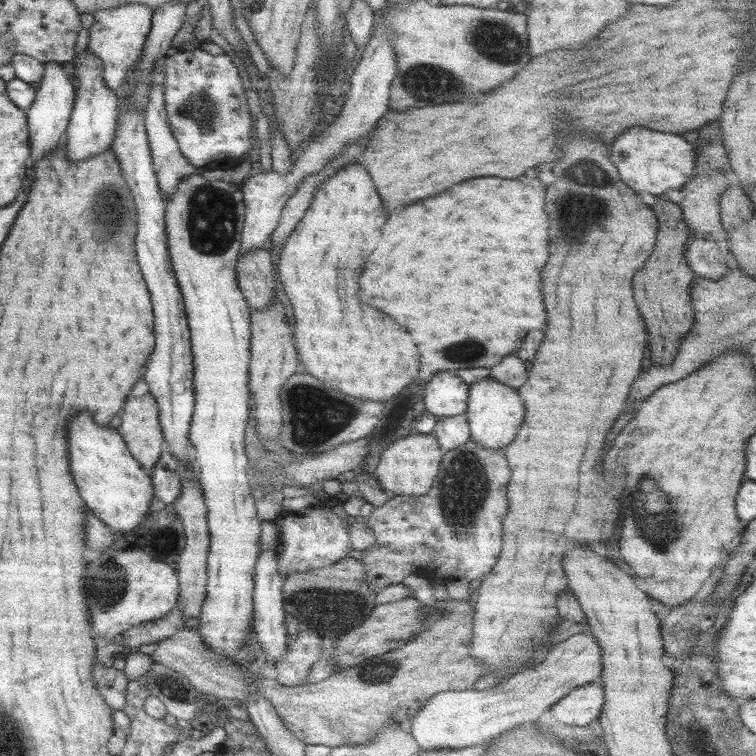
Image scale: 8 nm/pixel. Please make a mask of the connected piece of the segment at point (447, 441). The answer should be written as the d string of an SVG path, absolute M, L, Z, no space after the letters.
M461 414L461 416L455 416L455 418L437 420L437 424L433 428L433 436L435 436L435 440L437 440L437 444L443 452L465 446L471 440L467 416Z

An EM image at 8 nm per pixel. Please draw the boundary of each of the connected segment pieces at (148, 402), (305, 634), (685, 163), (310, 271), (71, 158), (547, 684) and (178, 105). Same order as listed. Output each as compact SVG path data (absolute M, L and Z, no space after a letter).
M149 394L137 398L129 396L119 414L119 420L121 424L117 432L123 436L131 456L139 462L139 466L149 476L165 444L155 400Z
M301 628L297 638L289 638L287 654L275 664L275 680L285 688L305 686L311 666L323 656L323 642L315 630Z
M625 130L609 146L611 162L619 172L619 180L635 192L647 192L647 196L661 196L667 190L683 188L683 184L695 174L697 148L693 148L679 134L663 134L653 130Z
M361 164L347 166L345 170L339 170L327 178L327 182L315 190L305 216L301 218L299 226L295 226L295 232L291 232L275 260L279 284L293 312L295 350L299 354L299 362L305 366L307 376L319 380L327 388L339 390L345 396L367 402L389 402L401 392L401 388L411 386L411 382L419 378L419 352L413 338L397 322L367 306L357 296L361 268L381 234L379 228L383 222L385 212L381 208L377 192L373 192L367 170Z
M81 54L73 58L75 72L79 78L79 90L75 94L73 110L69 116L67 130L63 134L63 152L69 164L79 164L89 158L97 158L103 152L111 150L111 144L115 142L115 132L117 132L117 120L119 120L119 96L113 94L105 84L101 76L101 62L93 58L93 54Z
M591 632L573 634L569 640L555 644L547 656L533 668L507 678L503 684L487 690L461 690L461 692L439 692L431 696L413 714L409 734L417 740L421 750L461 750L467 746L481 744L497 738L501 732L521 724L537 722L543 718L571 690L591 684L603 672L601 648Z
M201 48L177 52L163 58L163 98L171 134L181 154L195 168L215 170L231 168L235 160L251 146L251 118L247 92L239 80L239 70L229 54L211 56Z

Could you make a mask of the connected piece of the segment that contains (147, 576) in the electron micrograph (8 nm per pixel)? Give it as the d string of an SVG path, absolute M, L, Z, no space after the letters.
M141 550L103 554L95 562L89 562L87 572L85 590L87 612L91 616L91 636L95 638L95 664L111 668L115 658L125 660L127 648L121 644L123 632L155 622L179 604L179 580L175 568L165 562L155 562Z

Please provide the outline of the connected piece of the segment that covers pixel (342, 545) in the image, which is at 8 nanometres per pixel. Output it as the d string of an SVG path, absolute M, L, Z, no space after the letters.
M333 496L329 506L317 504L313 508L305 508L297 512L281 512L281 516L273 520L281 546L281 550L277 550L277 572L283 578L291 574L303 574L333 566L349 558L349 554L353 552L349 544L349 524L331 512L333 502L343 504L343 496Z

